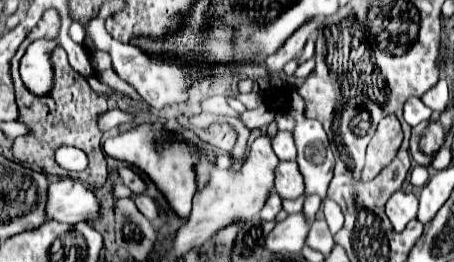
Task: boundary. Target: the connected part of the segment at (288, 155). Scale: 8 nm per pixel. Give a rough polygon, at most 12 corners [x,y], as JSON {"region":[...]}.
{"region":[[277,132],[273,142],[275,154],[281,160],[295,160],[291,132]]}

